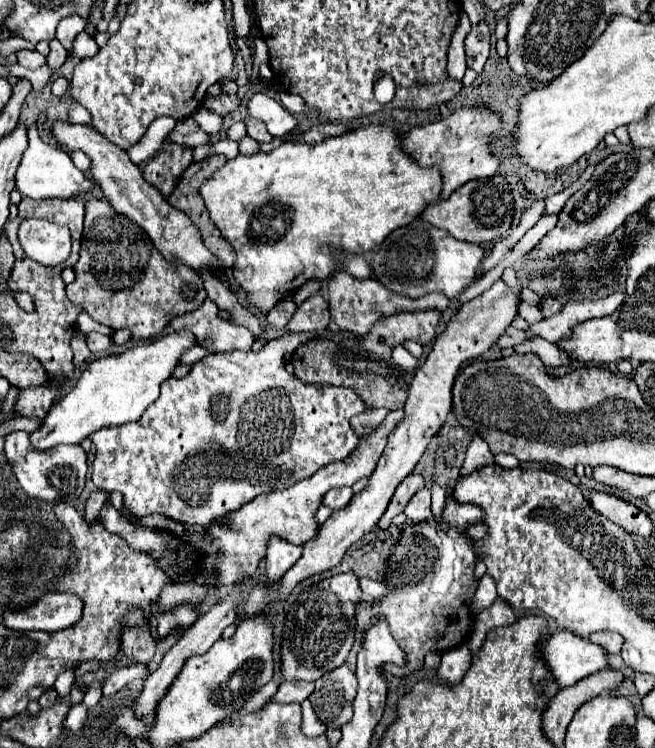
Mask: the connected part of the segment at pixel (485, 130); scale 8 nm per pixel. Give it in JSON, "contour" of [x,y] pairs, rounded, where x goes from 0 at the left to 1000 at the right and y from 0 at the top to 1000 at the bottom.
{"contour":[[[737,143],[722,146],[701,146],[689,151],[673,164],[658,164],[646,170],[627,172],[615,186],[615,199],[624,210],[631,210],[643,223],[670,223],[676,250],[673,250],[673,266],[685,266],[689,258],[722,239],[740,239],[753,237],[762,226],[762,213],[756,213],[747,205],[747,191],[753,175],[759,175],[765,167],[765,159]]]}

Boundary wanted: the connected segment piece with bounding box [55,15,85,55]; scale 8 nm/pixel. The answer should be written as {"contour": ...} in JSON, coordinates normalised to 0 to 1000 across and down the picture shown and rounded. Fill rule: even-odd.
{"contour":[[[118,20],[111,23],[99,23],[99,28],[93,28],[93,33],[87,36],[87,52],[93,55],[93,60],[102,66],[102,71],[108,74],[108,63],[111,63],[111,55],[115,49],[130,39],[130,28]]]}

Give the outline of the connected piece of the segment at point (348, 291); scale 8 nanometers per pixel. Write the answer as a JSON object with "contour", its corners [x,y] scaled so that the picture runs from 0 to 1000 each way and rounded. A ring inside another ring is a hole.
{"contour":[[[524,360],[515,362],[505,373],[502,373],[502,417],[505,426],[502,432],[502,443],[505,445],[536,445],[536,448],[560,448],[563,440],[569,437],[573,429],[579,429],[579,424],[588,421],[600,421],[609,416],[649,416],[649,413],[673,413],[679,416],[685,408],[682,397],[670,397],[670,392],[655,392],[655,397],[627,402],[621,397],[594,392],[591,386],[585,386],[579,381],[579,376],[569,373],[545,373],[539,368],[530,368]]]}

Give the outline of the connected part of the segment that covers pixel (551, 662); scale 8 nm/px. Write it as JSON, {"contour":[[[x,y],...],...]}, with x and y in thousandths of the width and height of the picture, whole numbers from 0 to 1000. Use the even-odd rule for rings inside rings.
{"contour":[[[863,841],[826,854],[826,878],[853,918],[878,916],[884,908],[927,892],[924,870],[915,862],[902,862],[902,857]]]}

